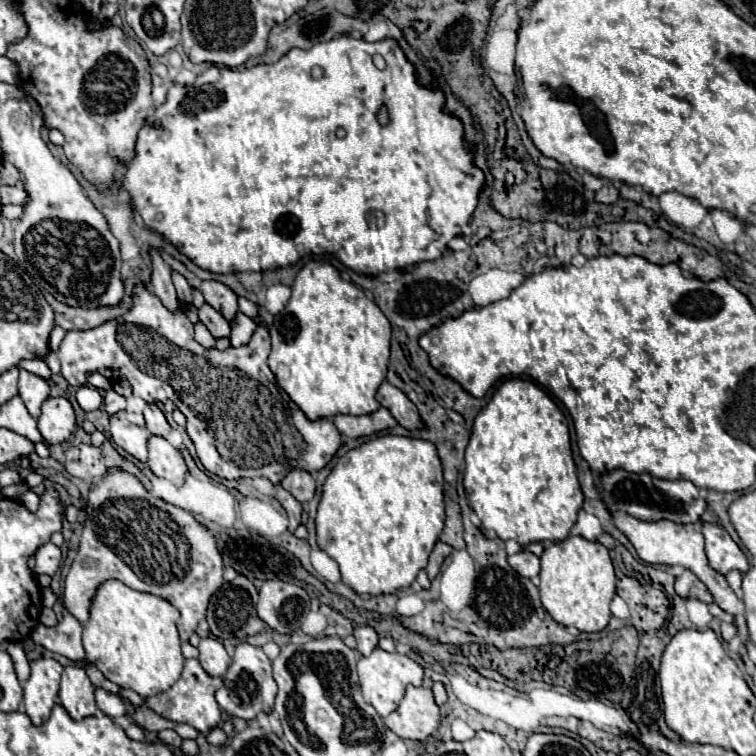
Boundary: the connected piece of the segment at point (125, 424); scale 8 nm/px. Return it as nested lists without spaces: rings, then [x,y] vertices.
[[[117,412],[117,416],[111,416],[111,436],[117,446],[121,446],[127,454],[137,458],[139,462],[147,462],[147,440],[149,430],[145,426],[143,414],[133,412]]]

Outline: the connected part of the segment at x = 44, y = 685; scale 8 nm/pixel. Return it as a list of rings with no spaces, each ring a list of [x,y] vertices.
[[[39,658],[31,662],[31,676],[23,684],[25,714],[35,726],[49,720],[53,706],[57,704],[59,680],[63,666],[53,658]]]

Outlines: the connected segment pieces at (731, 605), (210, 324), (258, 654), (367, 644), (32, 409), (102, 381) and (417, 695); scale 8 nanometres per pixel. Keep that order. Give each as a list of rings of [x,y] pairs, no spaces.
[[[613,512],[611,514],[611,518],[613,518],[613,524],[629,538],[629,542],[635,546],[635,550],[637,550],[637,554],[639,554],[639,558],[641,560],[645,560],[647,564],[665,564],[665,566],[675,566],[675,564],[679,564],[679,566],[683,566],[683,568],[687,568],[687,570],[691,570],[705,586],[707,586],[707,590],[713,594],[713,600],[715,600],[715,604],[719,606],[719,608],[723,608],[725,612],[731,612],[731,614],[735,614],[735,626],[737,626],[737,630],[739,630],[739,634],[743,636],[743,642],[745,642],[745,636],[747,636],[747,624],[745,624],[745,616],[743,616],[743,602],[741,600],[737,600],[737,596],[733,594],[733,590],[729,588],[729,584],[727,584],[727,580],[725,580],[725,576],[723,574],[719,574],[717,570],[713,570],[711,566],[709,566],[709,560],[707,560],[707,556],[705,556],[705,546],[703,546],[703,534],[701,534],[701,522],[697,522],[697,524],[677,524],[677,522],[671,522],[671,520],[657,520],[657,522],[645,522],[645,520],[639,520],[639,518],[633,518],[633,516],[629,516],[627,512]]]
[[[203,304],[199,308],[199,320],[207,326],[207,330],[213,334],[213,338],[229,338],[231,336],[231,324],[215,312],[209,304]]]
[[[247,642],[239,644],[235,648],[229,670],[223,676],[223,686],[215,692],[215,698],[221,706],[221,710],[229,718],[241,718],[241,720],[251,722],[259,714],[273,712],[275,696],[277,696],[277,684],[271,674],[271,660],[265,656],[265,652],[259,646],[251,646]]]
[[[357,626],[355,640],[357,640],[357,652],[361,652],[361,656],[369,656],[377,646],[379,636],[371,626]]]
[[[21,368],[19,370],[19,396],[23,398],[29,414],[33,418],[39,418],[41,404],[49,398],[49,384],[43,378]]]
[[[93,372],[93,374],[89,374],[89,376],[87,376],[87,384],[89,384],[89,386],[93,386],[93,388],[97,388],[97,390],[109,390],[109,388],[111,388],[109,380],[107,380],[105,376],[97,374],[97,372]]]
[[[409,686],[399,708],[385,718],[385,726],[399,738],[429,738],[439,728],[439,706],[431,690]]]

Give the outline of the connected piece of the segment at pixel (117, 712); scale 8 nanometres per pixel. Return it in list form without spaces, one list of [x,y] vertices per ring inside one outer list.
[[[97,688],[95,690],[95,702],[97,706],[111,718],[117,718],[117,716],[125,716],[125,706],[121,702],[119,696],[103,690],[103,688]]]

